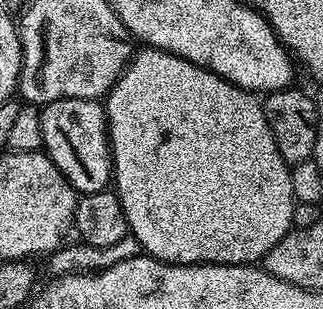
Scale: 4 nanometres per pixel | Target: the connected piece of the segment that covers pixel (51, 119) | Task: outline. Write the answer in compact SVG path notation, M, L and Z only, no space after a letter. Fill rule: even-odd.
M62 99L46 104L40 110L42 150L51 158L53 165L65 176L76 193L88 195L108 190L113 179L111 169L111 143L107 140L107 112L102 102L94 99Z

